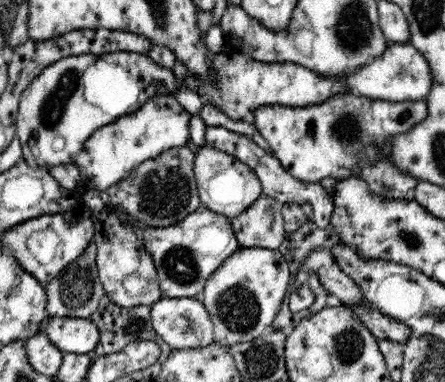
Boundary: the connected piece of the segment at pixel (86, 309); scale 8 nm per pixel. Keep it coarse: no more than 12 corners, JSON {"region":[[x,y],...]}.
{"region":[[97,244],[48,281],[50,317],[87,318],[105,290]]}

